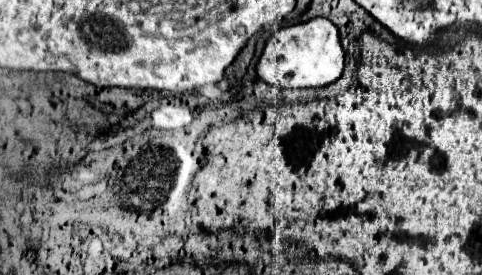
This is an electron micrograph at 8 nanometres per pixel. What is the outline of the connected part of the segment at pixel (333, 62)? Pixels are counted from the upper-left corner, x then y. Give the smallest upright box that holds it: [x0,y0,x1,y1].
[258,18,344,88]

